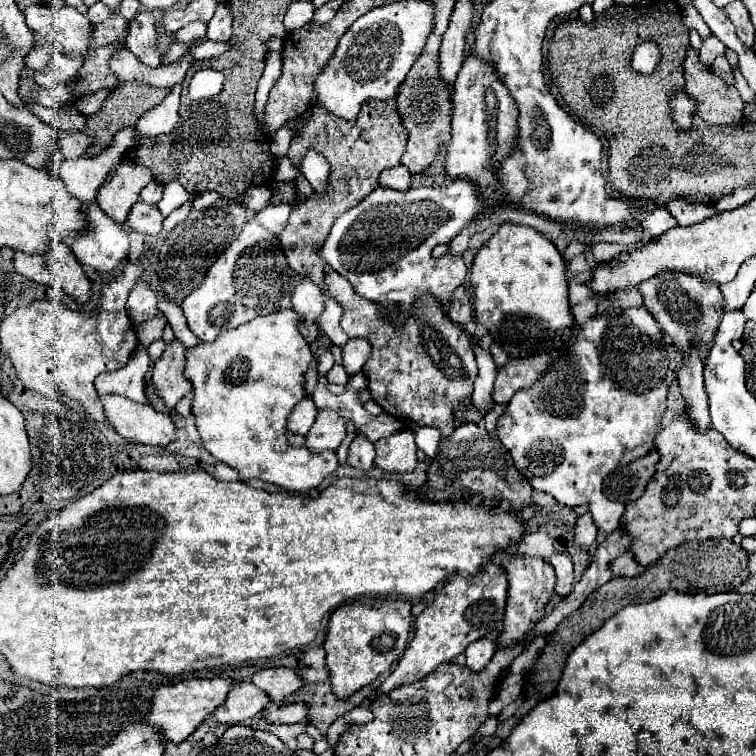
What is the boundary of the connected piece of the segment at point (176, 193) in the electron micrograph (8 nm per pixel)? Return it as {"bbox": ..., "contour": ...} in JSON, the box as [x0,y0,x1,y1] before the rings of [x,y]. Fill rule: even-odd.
{"bbox":[156,181,196,217],"contour":[[[172,181],[172,183],[166,183],[166,185],[164,185],[162,201],[160,201],[156,207],[158,207],[160,213],[166,217],[166,215],[170,215],[178,205],[182,205],[184,201],[194,199],[194,197],[196,197],[196,195],[188,193],[184,187],[178,187],[178,183]]]}

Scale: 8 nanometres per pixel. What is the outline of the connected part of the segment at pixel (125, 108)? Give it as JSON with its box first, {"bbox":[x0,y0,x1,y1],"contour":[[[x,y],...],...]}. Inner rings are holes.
{"bbox":[86,85,170,157],"contour":[[[124,85],[118,93],[112,93],[112,99],[106,99],[102,109],[88,117],[86,133],[94,137],[94,145],[86,151],[86,155],[90,157],[92,149],[100,151],[108,147],[118,129],[136,125],[138,117],[158,105],[168,93],[170,89],[158,89],[152,85]]]}

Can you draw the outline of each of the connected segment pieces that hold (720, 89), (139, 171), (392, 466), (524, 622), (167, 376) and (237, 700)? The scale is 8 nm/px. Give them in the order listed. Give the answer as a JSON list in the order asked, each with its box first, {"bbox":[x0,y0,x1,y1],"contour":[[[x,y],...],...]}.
[{"bbox":[684,49,744,125],"contour":[[[688,49],[684,61],[684,77],[686,77],[686,93],[694,97],[698,105],[698,117],[708,123],[722,125],[742,119],[744,101],[736,89],[726,87],[724,79],[720,79],[710,67],[706,67],[696,49]]]},{"bbox":[94,159,152,223],"contour":[[[124,159],[114,171],[112,179],[98,189],[94,203],[116,223],[122,223],[128,215],[128,209],[136,203],[138,193],[152,181],[152,173],[136,161]]]},{"bbox":[374,429,416,473],"contour":[[[400,429],[400,433],[390,435],[386,439],[380,439],[374,443],[376,447],[376,465],[384,471],[396,471],[396,473],[410,473],[416,467],[416,443],[414,443],[414,431]]]},{"bbox":[498,553,556,649],"contour":[[[510,553],[502,555],[502,567],[506,569],[506,577],[508,577],[508,599],[506,599],[506,617],[504,617],[504,629],[498,635],[498,649],[502,647],[514,647],[518,643],[522,643],[520,639],[526,637],[534,625],[544,619],[544,607],[550,601],[550,597],[554,595],[554,583],[556,583],[556,575],[550,563],[536,559],[536,557],[528,557],[528,555],[520,555],[520,553]]]},{"bbox":[152,339,192,407],"contour":[[[178,339],[168,343],[162,357],[154,363],[152,383],[166,407],[176,407],[176,403],[192,391],[192,383],[184,377],[184,363],[186,347]]]},{"bbox":[212,681,272,725],"contour":[[[240,681],[238,685],[232,687],[226,703],[220,705],[212,713],[212,717],[224,725],[238,725],[264,711],[270,701],[272,699],[252,681]]]}]

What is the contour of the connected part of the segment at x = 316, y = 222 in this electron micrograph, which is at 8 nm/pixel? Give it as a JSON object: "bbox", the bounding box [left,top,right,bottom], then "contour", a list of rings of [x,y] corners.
{"bbox":[272,99,408,291],"contour":[[[394,99],[368,101],[360,109],[360,115],[354,121],[338,119],[338,117],[326,113],[322,107],[316,107],[314,115],[310,119],[302,119],[302,129],[292,139],[288,159],[294,165],[298,165],[298,161],[304,157],[304,153],[308,149],[316,149],[332,165],[332,169],[330,169],[332,177],[330,177],[326,195],[312,195],[306,201],[294,201],[296,187],[292,183],[280,183],[280,193],[276,193],[276,197],[272,199],[272,203],[288,201],[292,207],[290,221],[280,235],[280,245],[284,249],[284,255],[286,255],[292,271],[296,271],[302,277],[308,277],[322,291],[326,291],[326,283],[324,283],[326,263],[316,253],[318,245],[328,237],[336,215],[358,205],[372,189],[376,189],[378,175],[386,167],[394,167],[400,163],[400,157],[406,149],[406,139],[408,139],[408,135],[402,127],[402,119],[396,111]]]}

